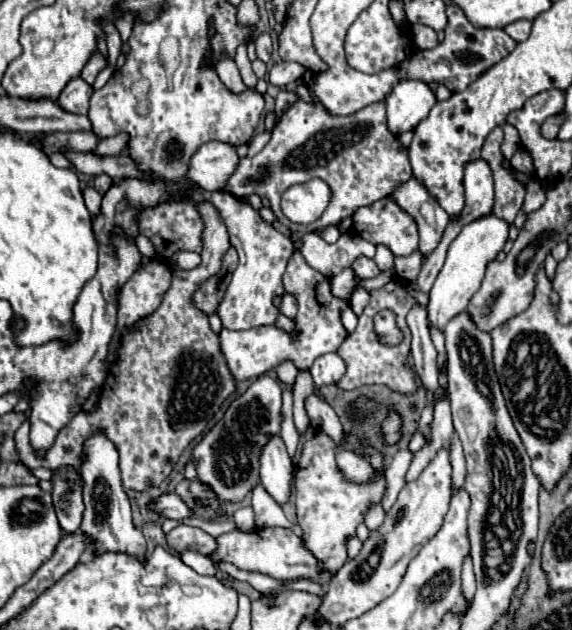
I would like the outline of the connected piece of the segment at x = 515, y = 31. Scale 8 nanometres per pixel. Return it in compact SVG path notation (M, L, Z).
M516 20L512 24L508 24L504 30L516 40L516 42L524 42L530 34L530 28L532 28L532 22L530 20Z

